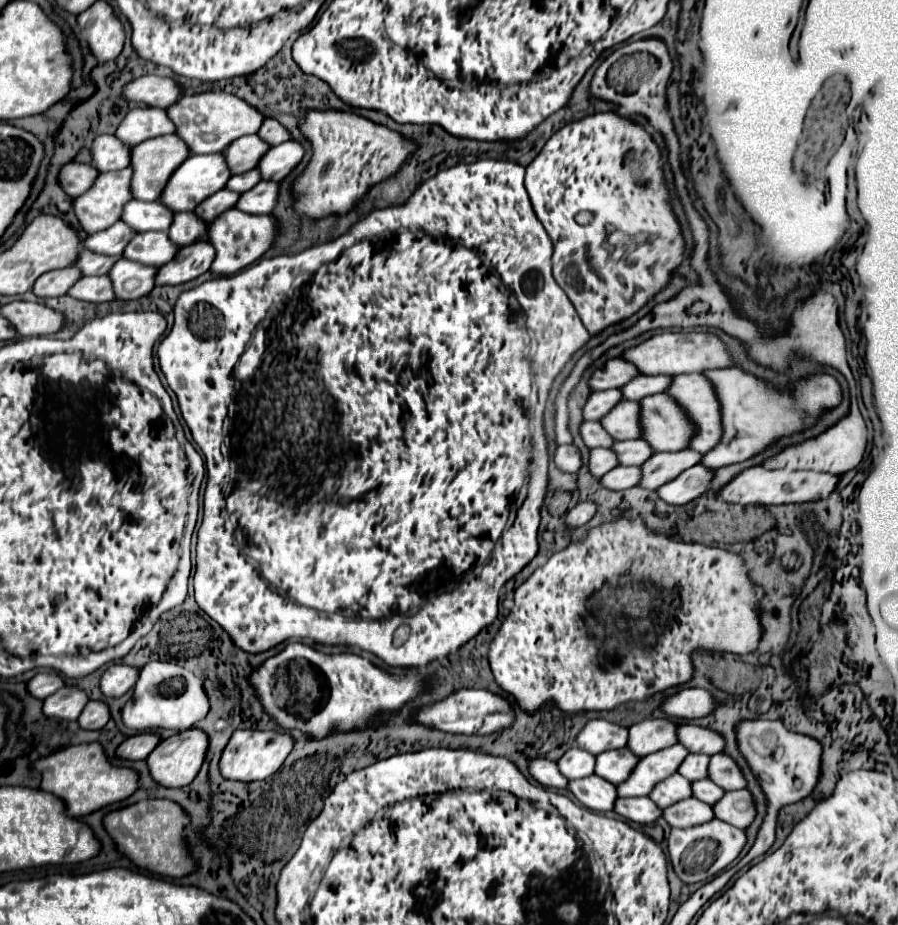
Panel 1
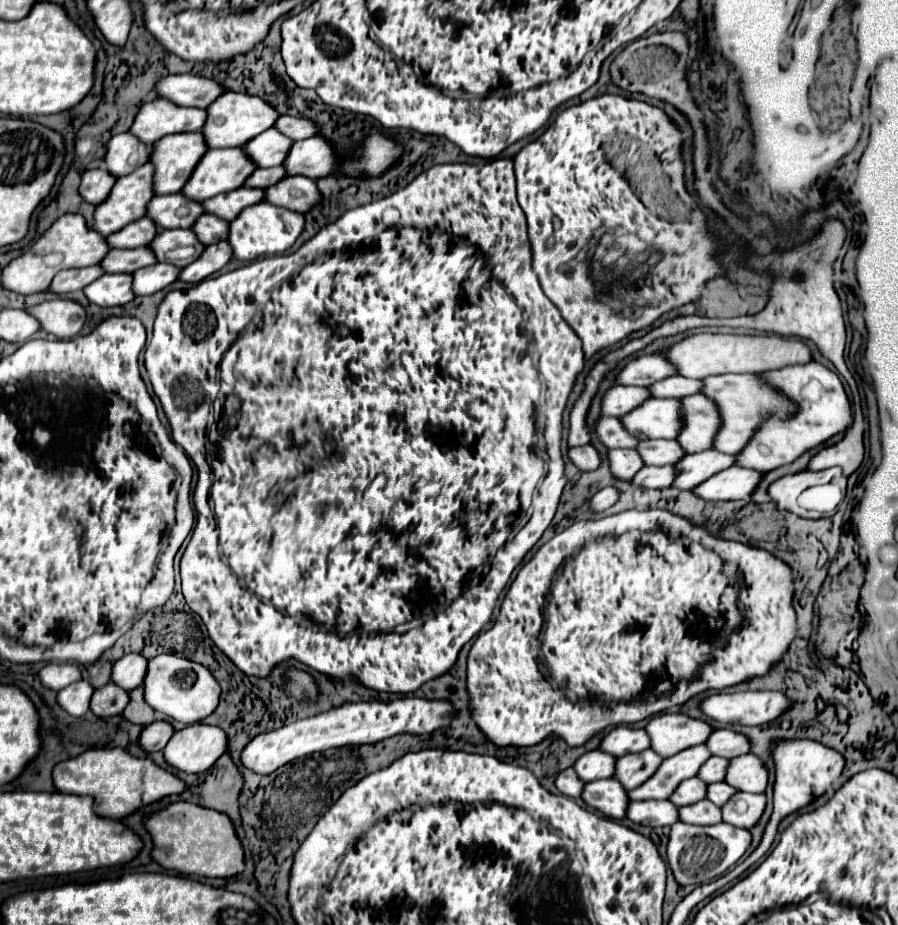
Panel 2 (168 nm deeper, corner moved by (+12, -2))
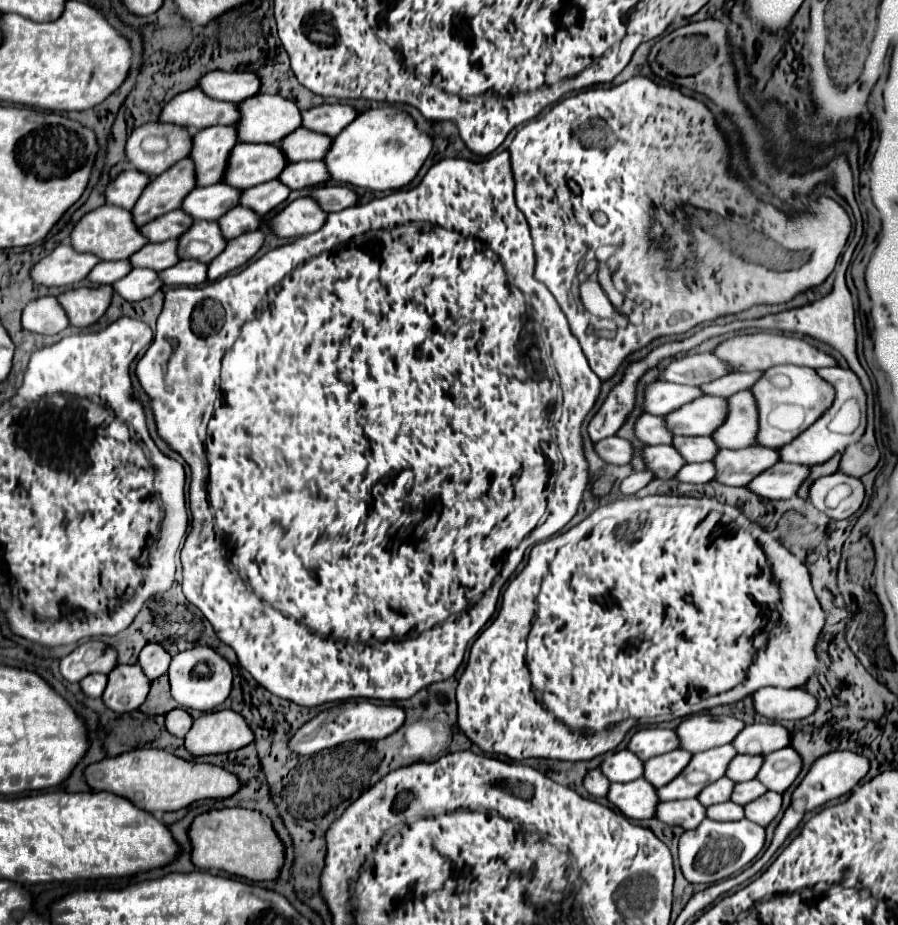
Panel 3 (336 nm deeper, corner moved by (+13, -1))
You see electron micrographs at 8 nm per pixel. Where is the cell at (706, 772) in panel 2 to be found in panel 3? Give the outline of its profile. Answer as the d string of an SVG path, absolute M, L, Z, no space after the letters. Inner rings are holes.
M734 756L726 768L726 778L734 780L734 782L744 782L744 780L752 780L758 772L762 764L762 756Z

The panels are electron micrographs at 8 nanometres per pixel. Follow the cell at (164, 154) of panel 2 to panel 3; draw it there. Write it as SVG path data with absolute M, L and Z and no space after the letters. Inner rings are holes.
M212 126L192 136L192 148L188 158L194 162L196 186L210 186L218 182L226 156L236 144L236 132L232 126Z

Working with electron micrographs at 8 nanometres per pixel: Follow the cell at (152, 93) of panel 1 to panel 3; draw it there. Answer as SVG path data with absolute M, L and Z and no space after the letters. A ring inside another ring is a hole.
M208 72L198 80L198 88L212 100L238 102L260 90L260 80L252 72Z

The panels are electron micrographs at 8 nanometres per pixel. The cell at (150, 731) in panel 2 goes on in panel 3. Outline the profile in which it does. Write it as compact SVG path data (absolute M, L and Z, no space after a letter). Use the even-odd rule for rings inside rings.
M178 708L178 710L172 710L166 714L166 720L164 720L164 728L168 734L172 736L178 736L178 738L184 738L186 732L190 730L190 724L192 724L192 718L186 710Z

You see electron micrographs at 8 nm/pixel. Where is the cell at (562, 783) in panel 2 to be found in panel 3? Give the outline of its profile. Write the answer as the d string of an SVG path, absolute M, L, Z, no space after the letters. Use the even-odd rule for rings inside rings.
M588 770L588 774L584 776L582 786L592 796L606 796L606 786L610 786L610 782L606 782L606 778L598 770Z

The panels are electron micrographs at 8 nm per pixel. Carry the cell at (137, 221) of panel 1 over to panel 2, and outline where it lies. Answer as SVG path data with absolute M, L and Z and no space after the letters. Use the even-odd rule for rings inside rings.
M171 193L167 197L153 197L147 207L147 215L161 227L161 229L187 229L205 213L203 203L187 201L183 193Z

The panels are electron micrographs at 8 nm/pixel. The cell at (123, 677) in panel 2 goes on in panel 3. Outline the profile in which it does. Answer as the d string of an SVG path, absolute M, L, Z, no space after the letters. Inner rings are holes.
M146 644L142 648L142 652L138 654L136 664L142 668L142 672L148 680L154 680L154 678L166 674L168 662L170 662L170 654L160 644Z

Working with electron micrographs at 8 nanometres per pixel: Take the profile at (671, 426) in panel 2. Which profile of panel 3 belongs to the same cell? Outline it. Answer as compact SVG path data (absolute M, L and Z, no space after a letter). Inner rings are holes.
M700 396L664 416L666 428L674 436L710 436L726 418L726 402L718 396Z

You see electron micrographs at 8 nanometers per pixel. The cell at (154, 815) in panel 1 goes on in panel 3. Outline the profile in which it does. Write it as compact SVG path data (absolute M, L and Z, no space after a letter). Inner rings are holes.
M222 808L198 814L190 828L188 838L192 842L190 860L200 870L218 870L230 876L248 878L254 882L274 880L284 860L284 846L270 828L266 816L244 808Z

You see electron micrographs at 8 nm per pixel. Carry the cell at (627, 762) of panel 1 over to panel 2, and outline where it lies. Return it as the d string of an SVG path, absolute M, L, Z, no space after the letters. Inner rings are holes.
M653 749L619 757L615 779L621 781L625 789L637 789L639 785L643 785L643 781L655 775L655 769L659 769L661 763L663 763L663 757L659 757Z

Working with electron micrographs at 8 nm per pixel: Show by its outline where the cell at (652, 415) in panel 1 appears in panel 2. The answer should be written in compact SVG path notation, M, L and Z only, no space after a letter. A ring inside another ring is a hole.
M691 395L683 399L685 427L677 437L687 453L699 453L711 449L715 441L715 429L719 429L719 407L711 397Z

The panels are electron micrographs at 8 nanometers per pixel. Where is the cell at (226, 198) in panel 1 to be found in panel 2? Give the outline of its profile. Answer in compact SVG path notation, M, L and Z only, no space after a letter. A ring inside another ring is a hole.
M241 187L229 193L215 195L207 201L203 201L207 213L215 213L227 221L233 221L245 207L257 205L265 201L265 189L251 189L251 187Z

